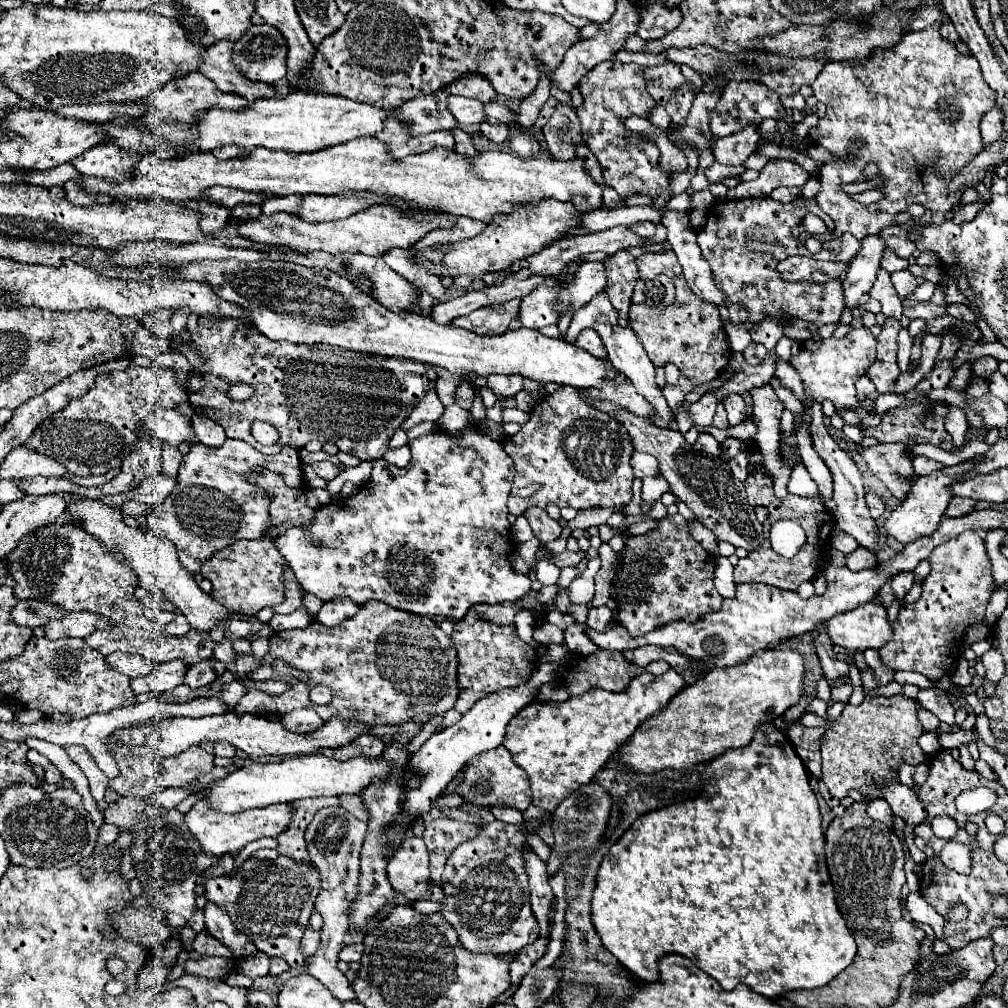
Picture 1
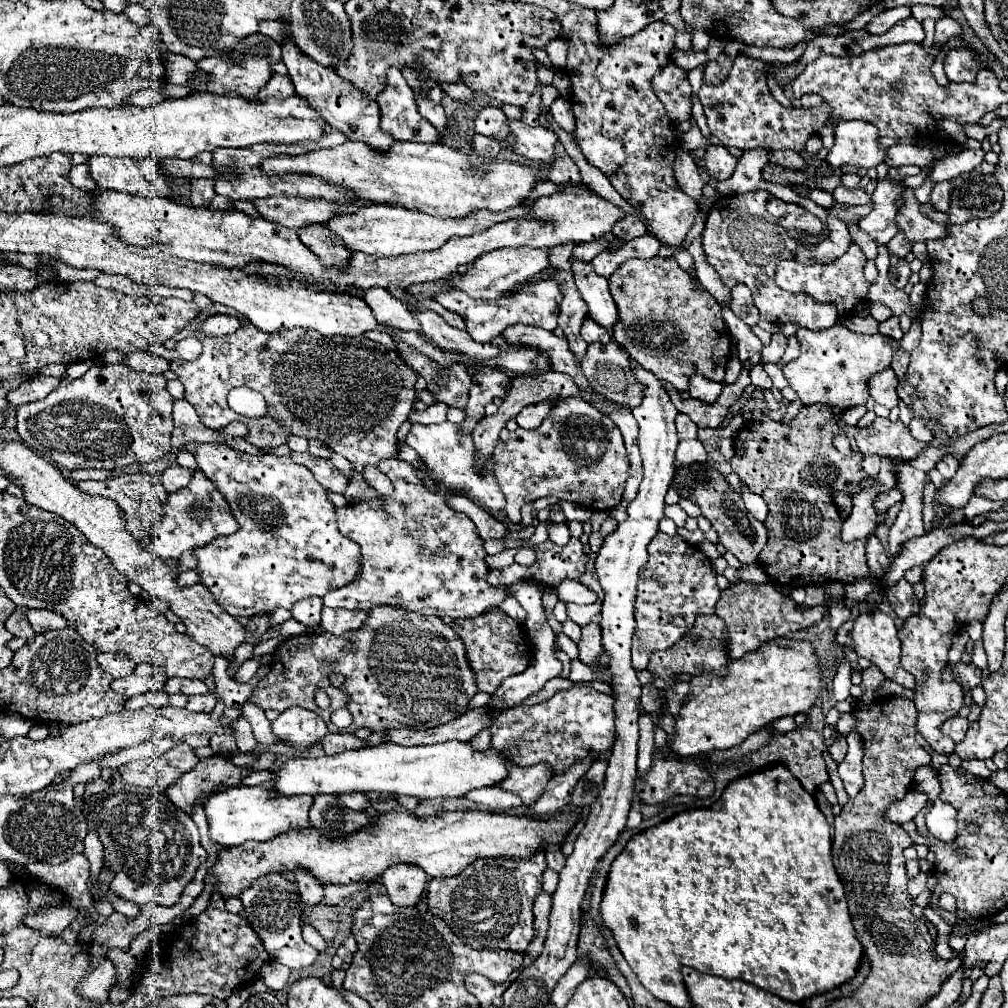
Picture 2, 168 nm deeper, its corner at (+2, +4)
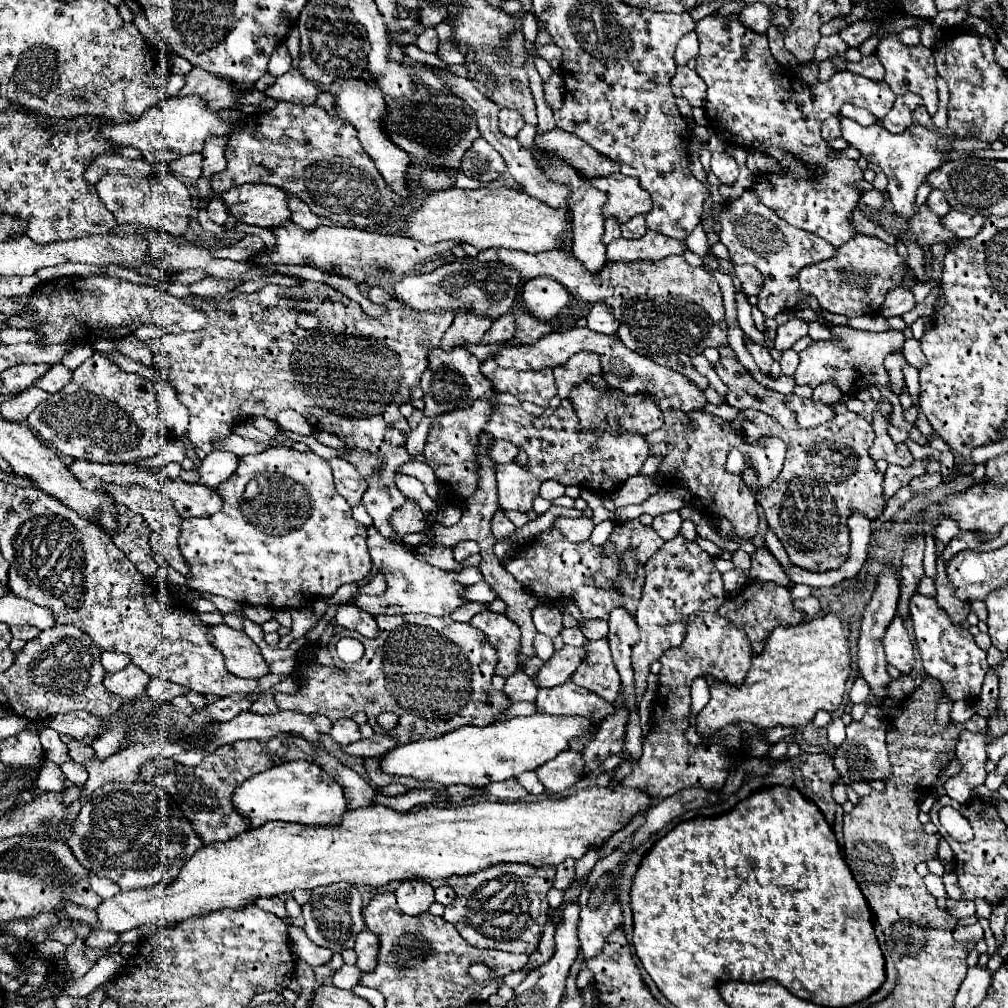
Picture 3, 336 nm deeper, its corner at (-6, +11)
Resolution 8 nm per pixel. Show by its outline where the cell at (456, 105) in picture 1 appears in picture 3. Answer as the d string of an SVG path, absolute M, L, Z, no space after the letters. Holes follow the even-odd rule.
M500 108L498 120L500 120L500 132L506 136L516 136L520 132L520 128L524 126L522 116L510 108Z

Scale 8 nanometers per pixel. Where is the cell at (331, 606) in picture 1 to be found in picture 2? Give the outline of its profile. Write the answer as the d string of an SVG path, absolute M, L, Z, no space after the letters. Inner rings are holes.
M322 609L322 627L332 635L342 635L346 631L356 631L366 623L364 611L346 611L346 609Z

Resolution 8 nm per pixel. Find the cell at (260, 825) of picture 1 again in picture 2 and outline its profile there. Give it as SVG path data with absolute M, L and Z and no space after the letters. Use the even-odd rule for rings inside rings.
M266 781L254 787L232 787L224 793L212 795L204 803L208 817L208 829L216 843L222 847L234 847L244 841L266 841L278 835L278 831L290 831L290 827L310 827L308 811L314 803L310 795L274 795L274 781Z

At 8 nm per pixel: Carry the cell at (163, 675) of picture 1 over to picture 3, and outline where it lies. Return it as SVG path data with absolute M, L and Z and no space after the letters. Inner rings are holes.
M128 664L128 668L108 674L104 678L104 686L122 698L142 696L148 682L150 682L150 676L146 676L146 672L142 672L142 668L138 668L136 664Z

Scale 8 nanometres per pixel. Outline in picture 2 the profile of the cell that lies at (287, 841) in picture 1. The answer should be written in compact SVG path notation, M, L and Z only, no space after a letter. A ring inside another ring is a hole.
M298 871L298 873L294 873L294 877L296 877L300 901L304 905L316 905L322 901L324 887L316 879L310 879L310 875L306 875L306 871Z

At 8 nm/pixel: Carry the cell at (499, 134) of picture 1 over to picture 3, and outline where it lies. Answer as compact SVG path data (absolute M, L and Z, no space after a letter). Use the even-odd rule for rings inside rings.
M480 136L474 140L472 148L466 150L460 170L468 178L492 182L492 180L498 180L502 176L502 172L506 170L506 164L504 164L502 156Z

